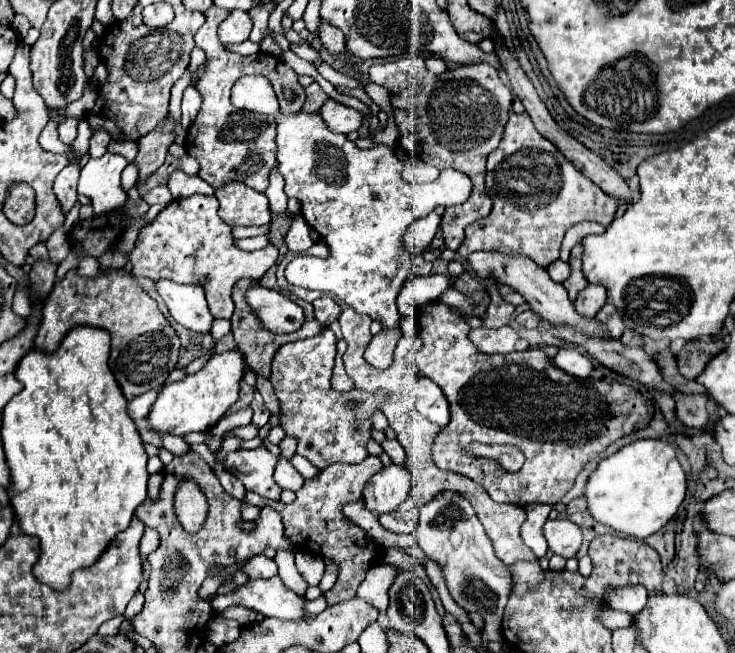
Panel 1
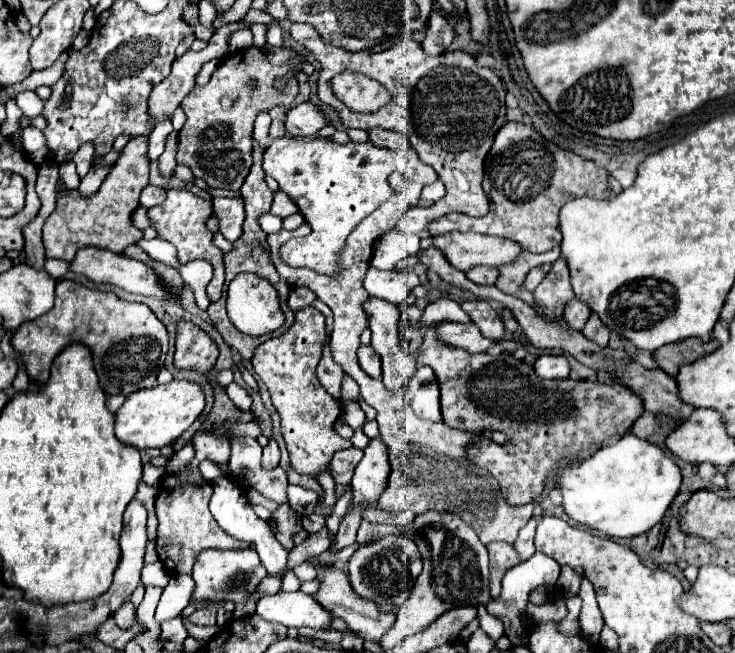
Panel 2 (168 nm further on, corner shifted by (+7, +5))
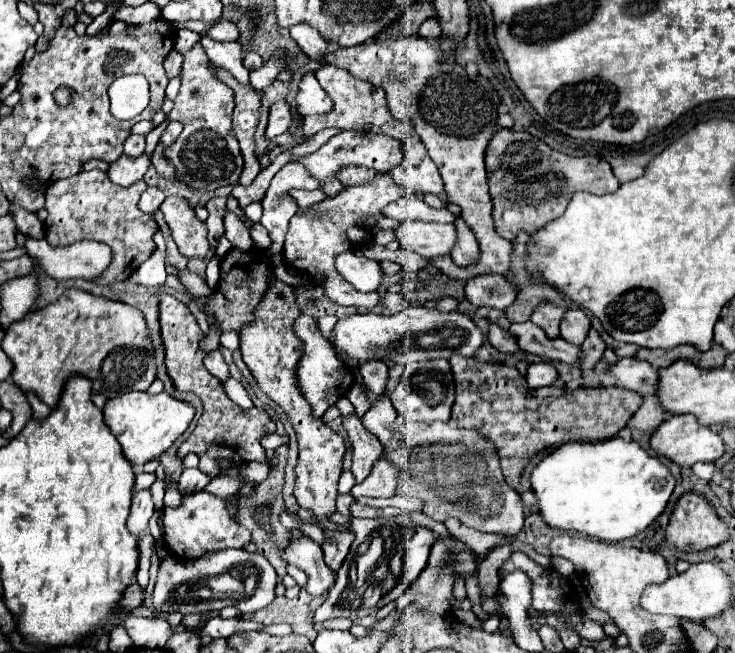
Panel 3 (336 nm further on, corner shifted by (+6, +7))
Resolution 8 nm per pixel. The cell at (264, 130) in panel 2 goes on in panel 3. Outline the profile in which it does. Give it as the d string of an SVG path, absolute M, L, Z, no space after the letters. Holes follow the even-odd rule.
M201 38L201 44L213 64L227 68L239 82L249 86L249 72L241 62L241 46L237 42L217 42L213 38Z

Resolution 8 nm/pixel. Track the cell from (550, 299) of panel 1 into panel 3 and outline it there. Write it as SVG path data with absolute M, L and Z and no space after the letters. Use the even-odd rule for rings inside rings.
M401 222L393 228L393 232L405 250L417 252L425 258L449 254L457 242L457 232L453 224Z

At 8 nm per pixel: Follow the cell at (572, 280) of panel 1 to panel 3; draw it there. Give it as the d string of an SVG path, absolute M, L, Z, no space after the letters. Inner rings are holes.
M541 304L533 316L531 316L531 322L537 324L539 328L543 328L543 332L549 336L549 338L557 338L559 336L559 322L565 314L565 308L559 308L559 306L553 306L553 304Z

